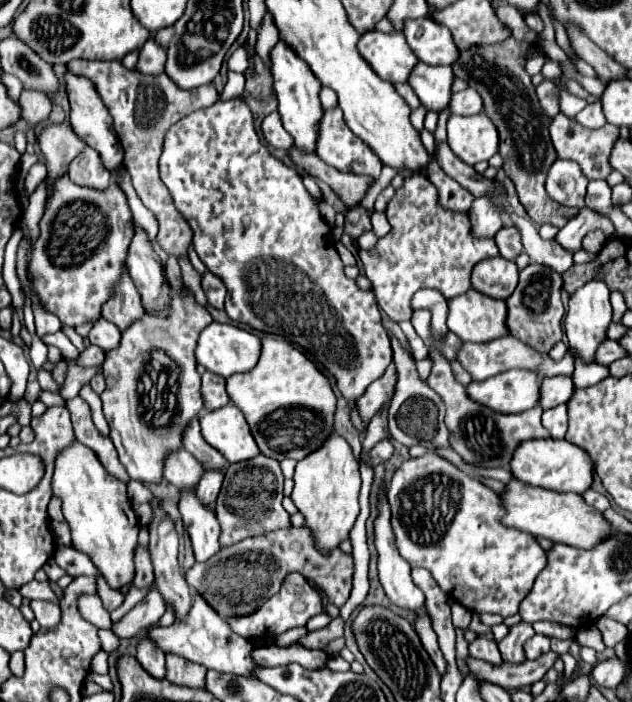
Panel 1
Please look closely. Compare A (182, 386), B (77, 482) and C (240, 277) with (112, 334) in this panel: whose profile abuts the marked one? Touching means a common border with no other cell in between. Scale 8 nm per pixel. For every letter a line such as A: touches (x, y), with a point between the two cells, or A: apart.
A: touches (117, 345)
B: apart
C: apart

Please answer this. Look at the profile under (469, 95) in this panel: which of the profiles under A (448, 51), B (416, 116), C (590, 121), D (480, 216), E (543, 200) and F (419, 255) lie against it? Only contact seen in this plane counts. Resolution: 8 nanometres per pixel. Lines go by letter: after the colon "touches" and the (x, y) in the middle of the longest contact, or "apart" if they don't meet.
A: apart
B: apart
C: apart
D: apart
E: touches (479, 96)
F: apart

